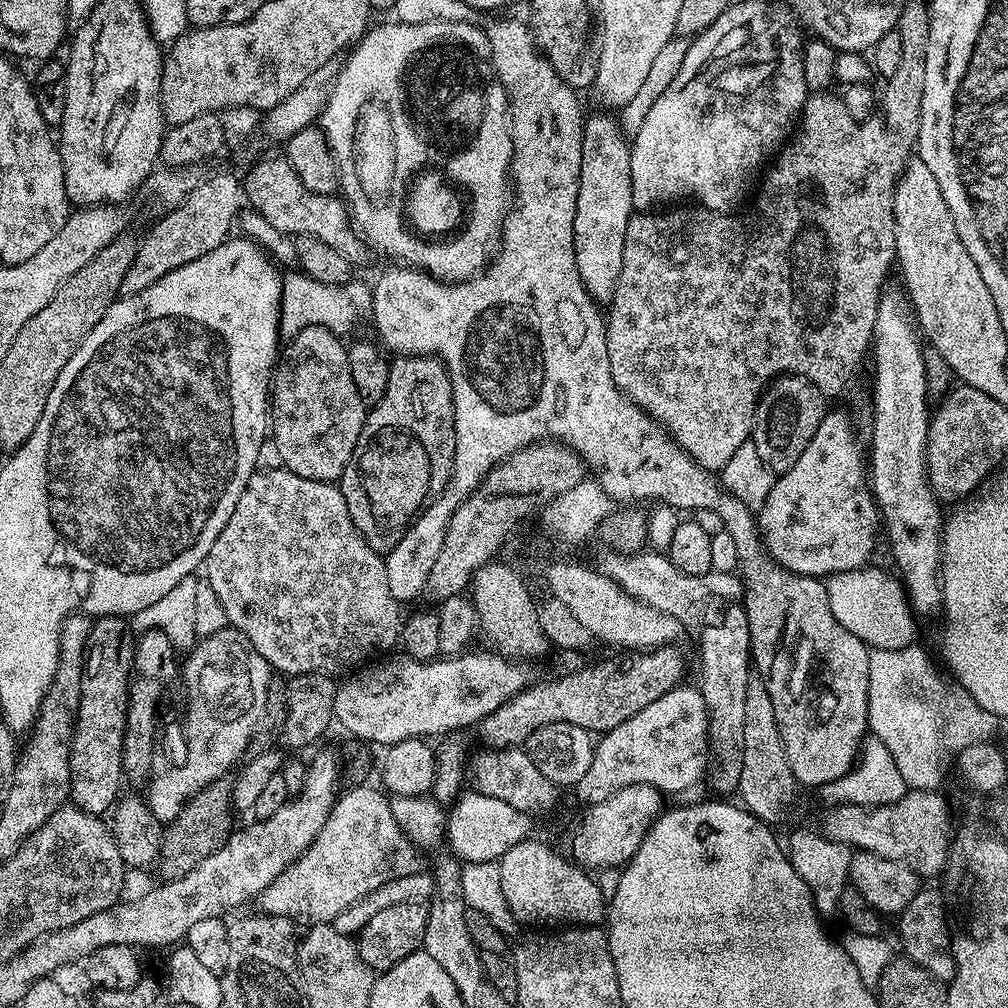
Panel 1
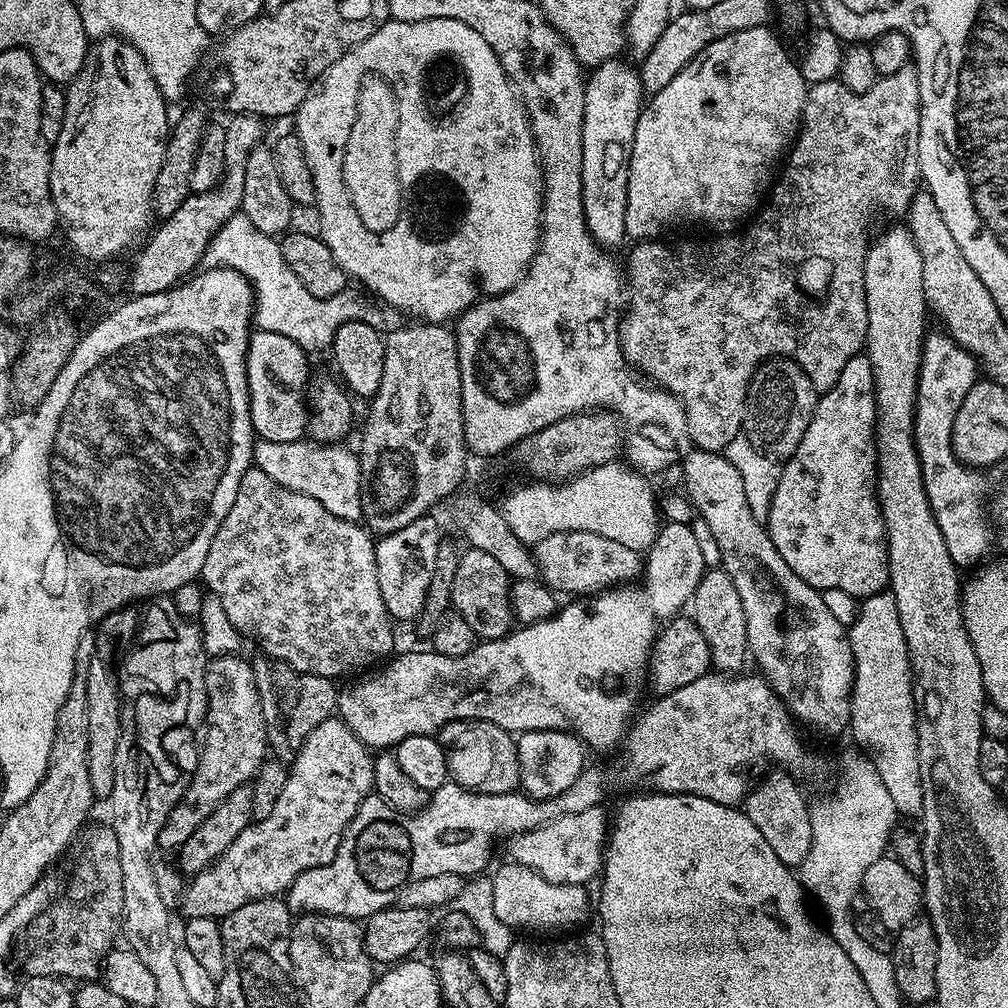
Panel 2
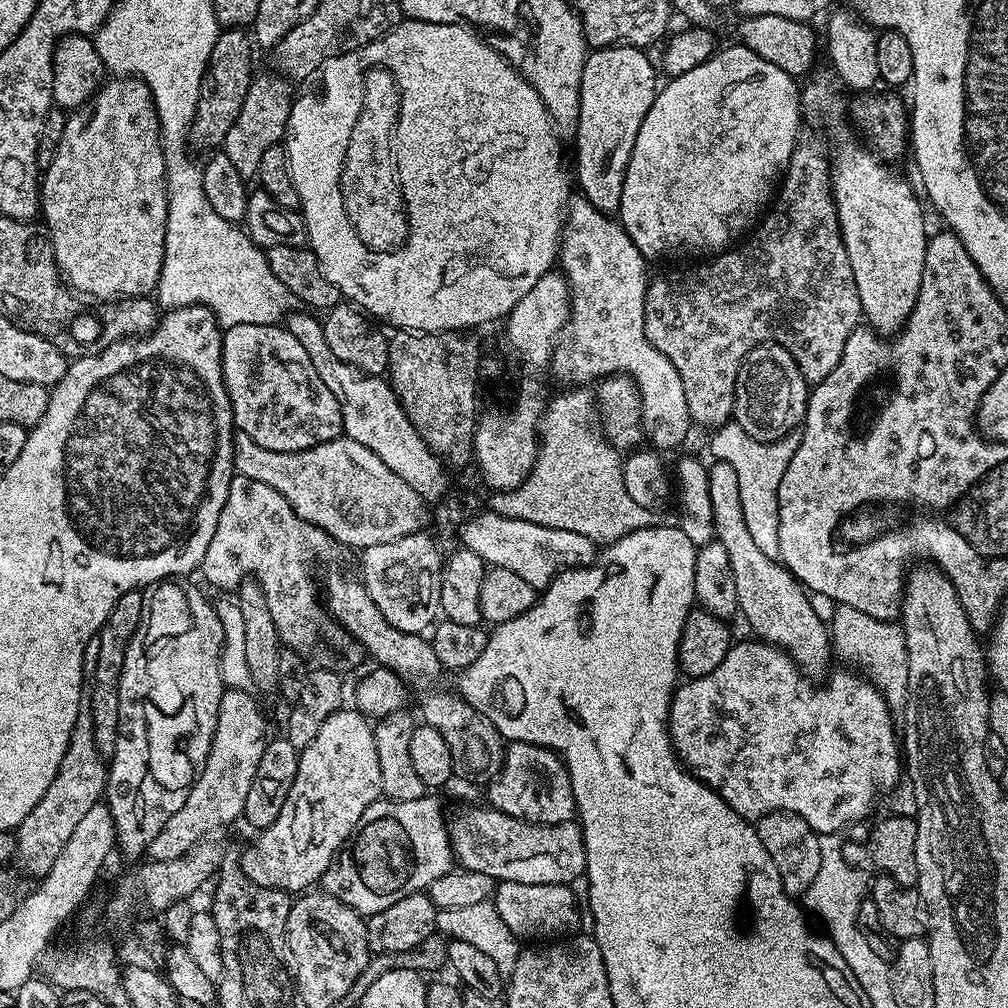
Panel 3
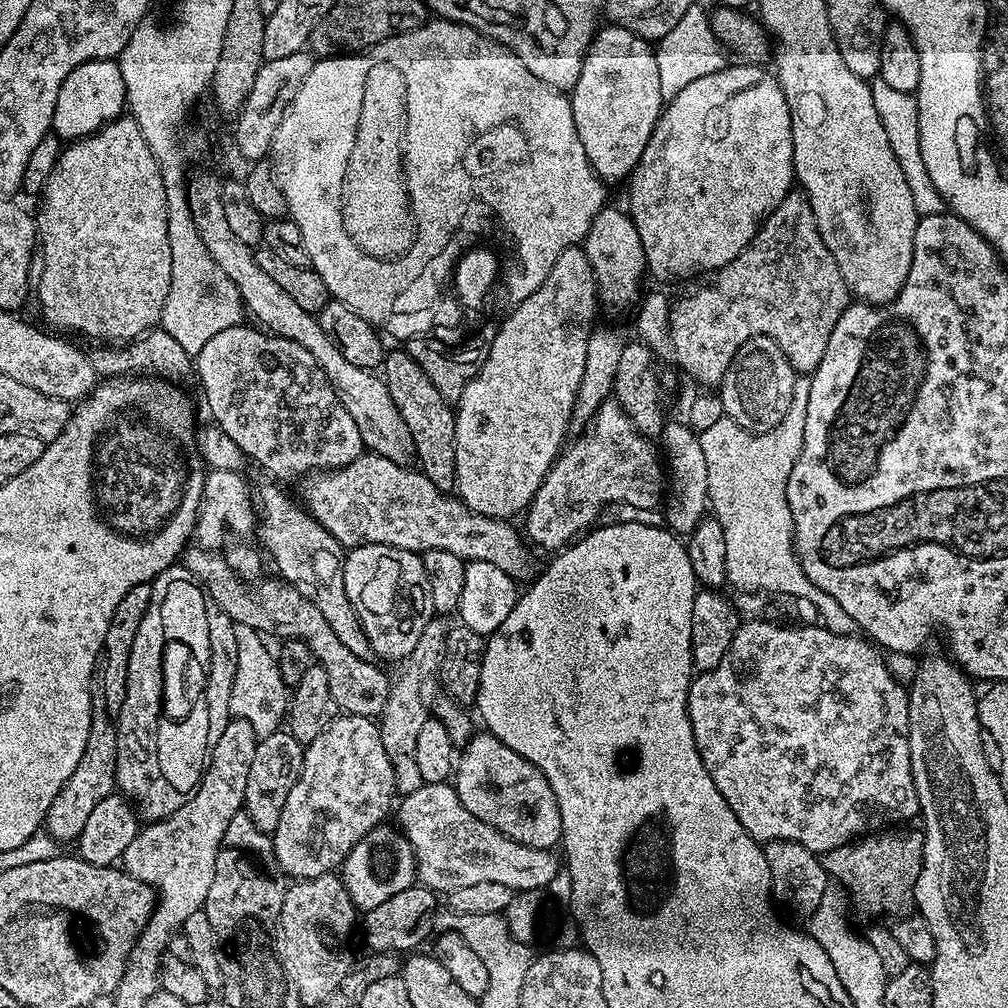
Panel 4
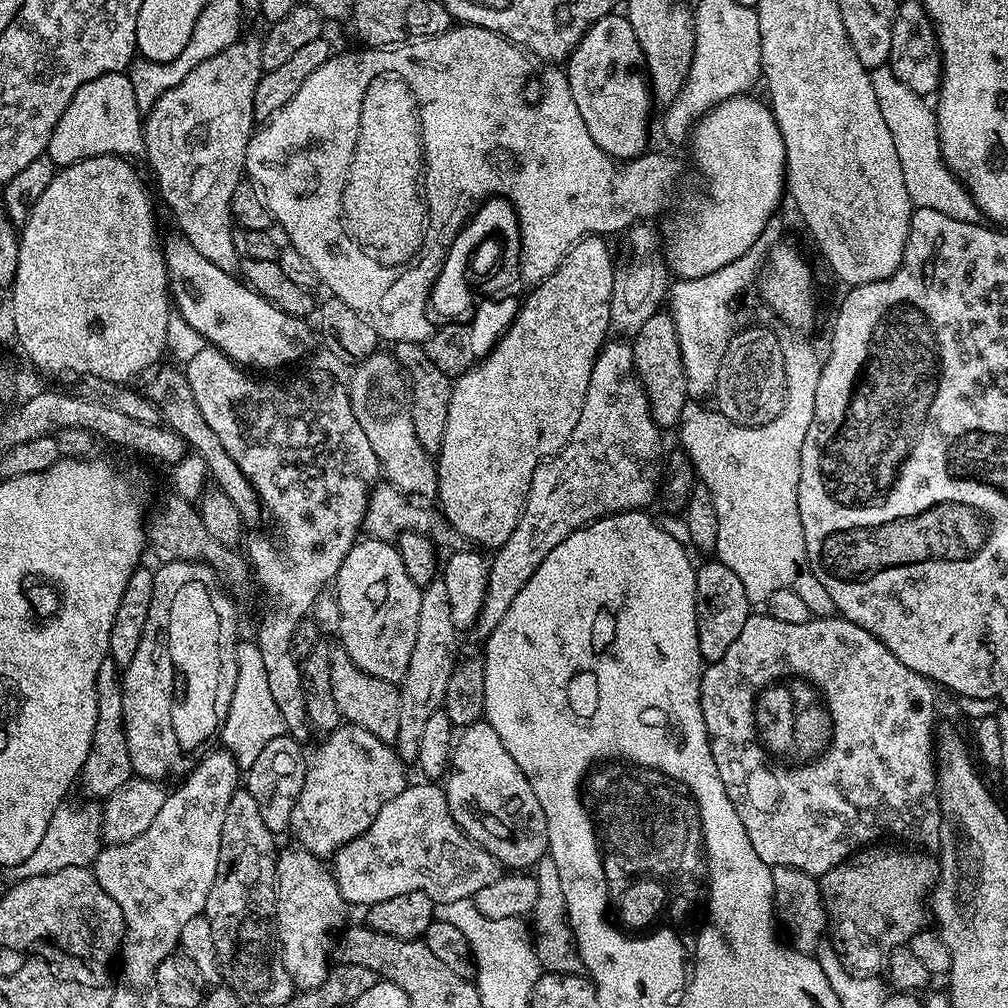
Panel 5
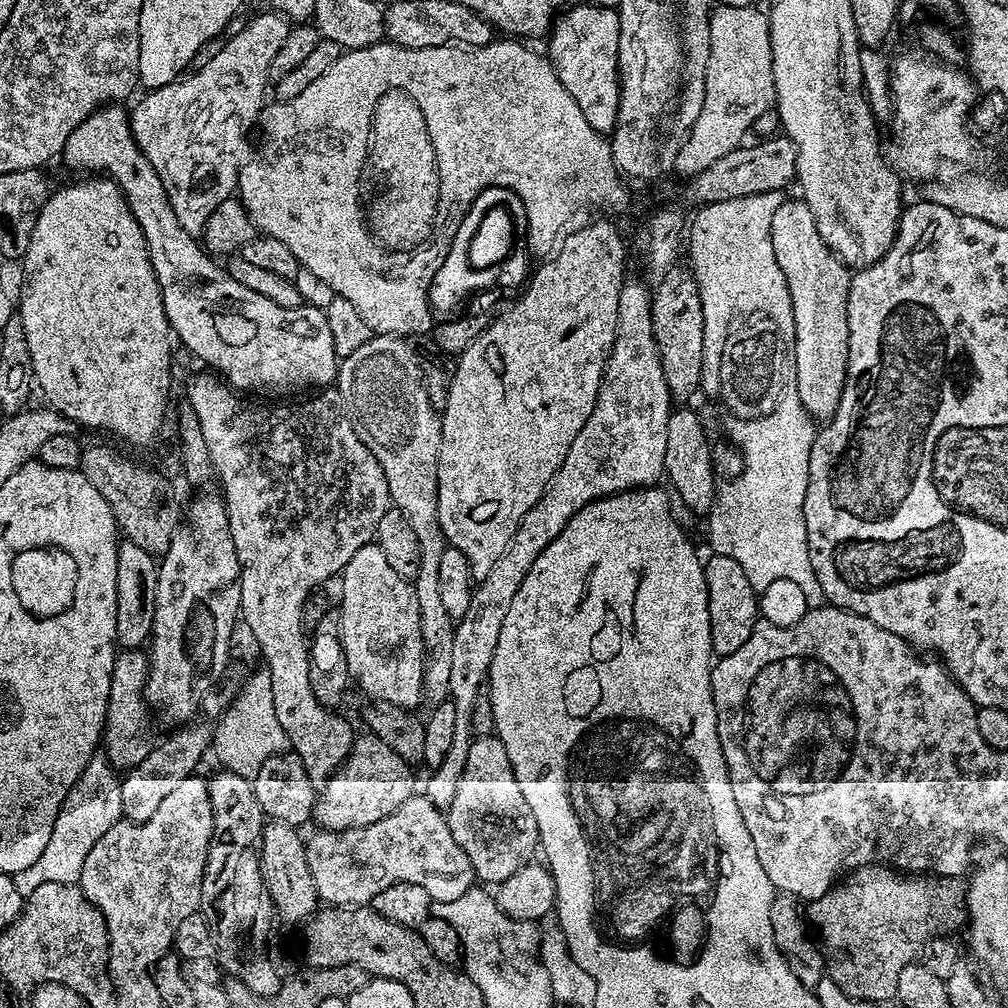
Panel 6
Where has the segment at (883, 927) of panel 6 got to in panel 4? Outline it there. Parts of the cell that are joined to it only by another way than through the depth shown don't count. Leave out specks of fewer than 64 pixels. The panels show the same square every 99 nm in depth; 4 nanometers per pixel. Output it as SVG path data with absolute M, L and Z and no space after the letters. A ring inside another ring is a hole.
M881 830L865 834L851 844L843 844L823 853L822 863L829 877L846 893L851 907L857 908L864 916L896 918L913 907L914 886L922 870L924 833L920 830L900 831L904 830Z

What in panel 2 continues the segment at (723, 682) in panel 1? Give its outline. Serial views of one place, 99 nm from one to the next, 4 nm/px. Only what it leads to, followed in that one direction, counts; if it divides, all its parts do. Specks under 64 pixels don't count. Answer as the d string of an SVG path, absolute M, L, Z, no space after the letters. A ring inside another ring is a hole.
M723 567L708 568L696 587L696 593L690 601L690 615L695 620L698 630L706 634L706 643L710 646L712 668L720 674L736 674L744 663L749 663L750 653L746 638L746 610L742 610L742 598L726 574Z

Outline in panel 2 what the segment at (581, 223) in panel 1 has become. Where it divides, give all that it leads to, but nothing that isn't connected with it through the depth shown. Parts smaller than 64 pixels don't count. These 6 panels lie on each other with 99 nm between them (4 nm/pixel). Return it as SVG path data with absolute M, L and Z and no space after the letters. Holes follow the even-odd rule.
M617 58L608 60L602 66L591 69L584 85L584 97L586 106L584 107L584 121L582 122L582 198L584 199L584 217L586 226L590 234L595 238L596 243L605 250L613 250L626 240L626 194L628 193L628 163L632 160L632 147L634 146L634 134L638 126L640 109L646 100L646 93L643 84L640 83L640 73L635 67L624 68L623 59Z

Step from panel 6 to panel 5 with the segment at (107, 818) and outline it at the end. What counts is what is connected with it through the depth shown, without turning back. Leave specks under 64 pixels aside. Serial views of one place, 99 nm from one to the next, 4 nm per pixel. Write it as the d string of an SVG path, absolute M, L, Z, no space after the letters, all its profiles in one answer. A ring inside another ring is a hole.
M65 802L58 806L56 813L50 818L50 826L46 826L46 834L42 834L42 843L26 858L26 862L16 864L7 869L9 881L24 880L27 876L54 874L54 870L66 870L70 866L89 867L95 861L102 847L100 835L100 817L102 808L99 803L71 804Z

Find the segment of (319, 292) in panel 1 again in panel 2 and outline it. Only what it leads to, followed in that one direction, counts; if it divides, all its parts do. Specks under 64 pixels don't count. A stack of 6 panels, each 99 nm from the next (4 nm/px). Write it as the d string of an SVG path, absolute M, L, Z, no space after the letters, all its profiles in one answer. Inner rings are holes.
M243 214L230 217L216 231L210 246L204 252L203 263L208 268L232 268L244 275L254 289L255 327L261 332L286 334L286 338L298 342L298 346L305 350L327 349L338 330L346 326L346 322L366 322L366 326L374 326L381 334L387 333L397 323L395 320L398 316L393 309L381 307L371 295L363 291L345 290L330 298L316 298L310 294L310 290L302 286L302 278L298 278L298 274L286 266L280 240L275 235L258 232Z

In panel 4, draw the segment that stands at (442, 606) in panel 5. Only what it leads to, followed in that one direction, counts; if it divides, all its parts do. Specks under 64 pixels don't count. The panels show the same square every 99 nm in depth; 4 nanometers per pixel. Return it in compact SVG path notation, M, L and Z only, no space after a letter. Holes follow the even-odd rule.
M434 618L422 630L418 637L418 646L403 663L400 677L391 681L389 697L386 698L384 711L378 718L382 746L386 746L386 758L390 758L390 766L394 768L394 782L397 793L407 794L418 790L425 784L416 761L416 740L421 727L430 719L428 691L432 688L432 679L437 679L440 663L446 650L446 634L450 624L444 618ZM428 696L428 697L427 697ZM424 699L426 699L424 701Z

